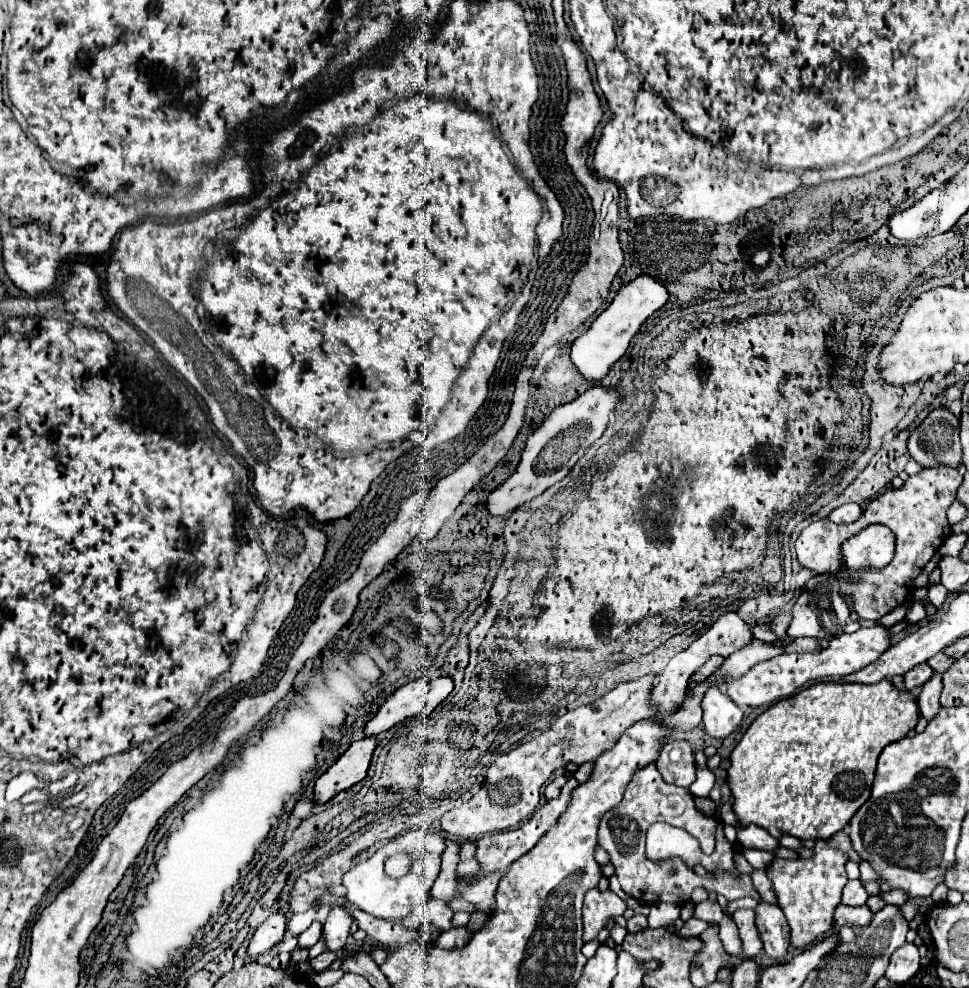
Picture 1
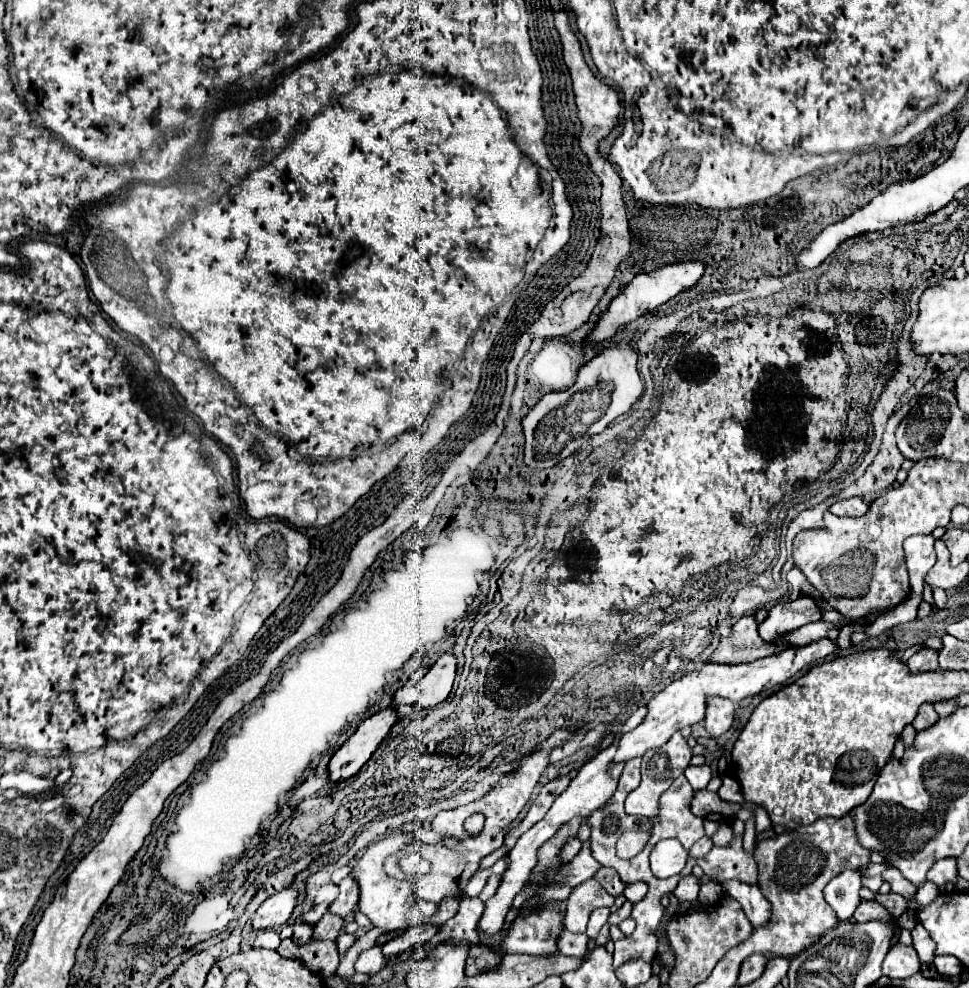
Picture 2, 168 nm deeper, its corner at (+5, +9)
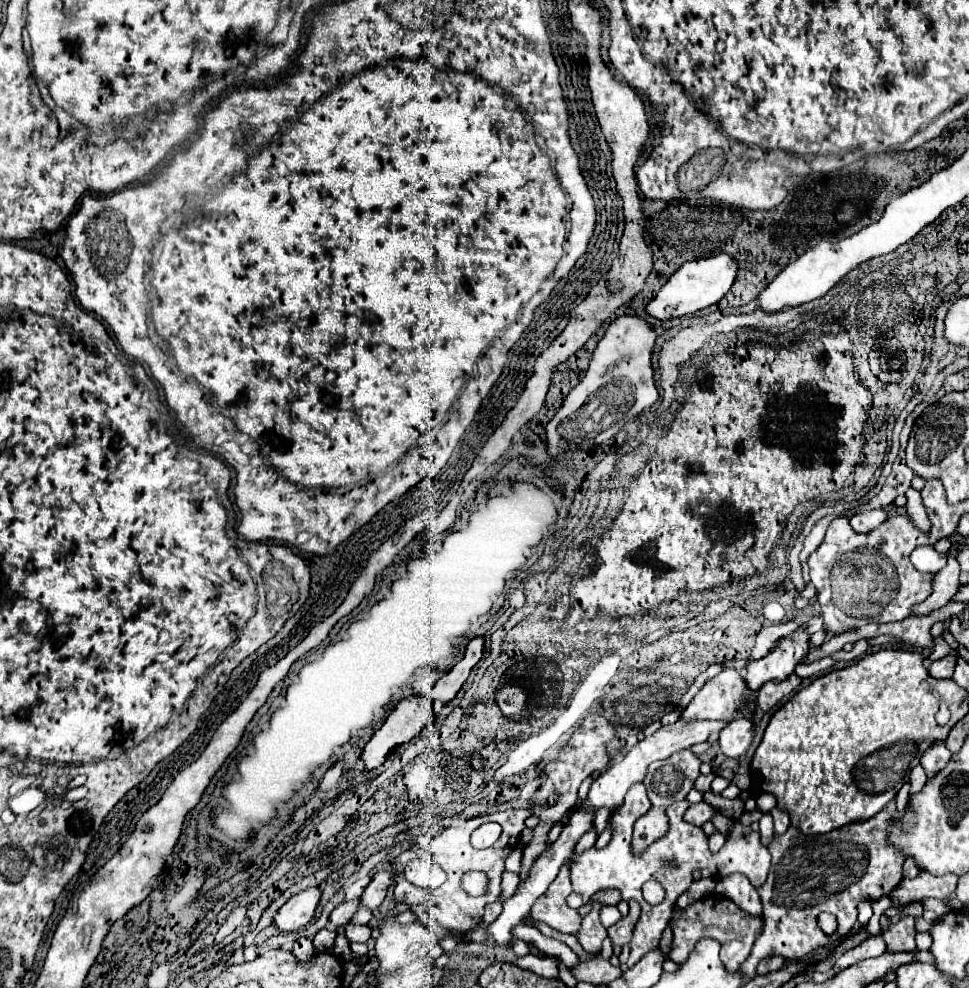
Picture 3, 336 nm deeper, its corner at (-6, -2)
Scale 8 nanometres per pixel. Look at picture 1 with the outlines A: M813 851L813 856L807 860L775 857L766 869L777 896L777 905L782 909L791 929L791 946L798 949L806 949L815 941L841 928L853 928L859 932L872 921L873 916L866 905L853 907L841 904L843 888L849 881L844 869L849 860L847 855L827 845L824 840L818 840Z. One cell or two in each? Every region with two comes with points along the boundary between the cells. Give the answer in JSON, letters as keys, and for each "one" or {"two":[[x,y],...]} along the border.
{"A":{"two":[[840,904],[832,913],[832,927],[834,929]]}}

